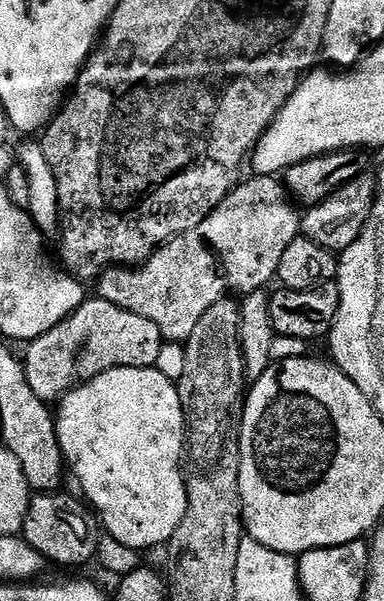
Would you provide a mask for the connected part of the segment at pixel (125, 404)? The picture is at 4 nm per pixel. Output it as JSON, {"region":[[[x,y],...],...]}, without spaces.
{"region":[[[113,368],[96,378],[92,378],[86,384],[74,388],[67,396],[62,397],[56,408],[56,423],[58,425],[58,437],[62,453],[66,459],[72,476],[82,483],[81,495],[88,501],[91,509],[96,513],[105,535],[116,538],[124,546],[135,550],[142,548],[154,548],[157,544],[169,545],[172,534],[176,534],[176,526],[184,518],[184,510],[188,510],[188,494],[186,493],[186,478],[184,468],[184,445],[186,442],[186,415],[180,402],[180,394],[175,381],[164,378],[160,370],[153,368]]]}

